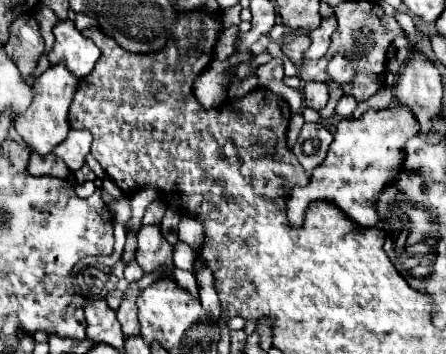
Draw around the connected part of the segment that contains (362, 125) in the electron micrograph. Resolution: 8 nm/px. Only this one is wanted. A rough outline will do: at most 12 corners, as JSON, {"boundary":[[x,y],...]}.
{"boundary":[[410,107],[342,119],[326,161],[294,187],[288,221],[336,203],[376,225],[378,195],[406,169],[420,133]]}

